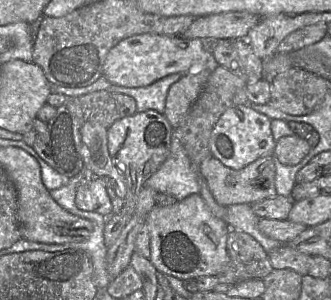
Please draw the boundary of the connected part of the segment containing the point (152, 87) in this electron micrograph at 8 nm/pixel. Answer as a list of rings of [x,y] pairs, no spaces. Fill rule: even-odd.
[[[181,73],[171,74],[152,84],[140,87],[127,87],[112,84],[107,91],[131,96],[136,102],[137,112],[155,110],[164,114],[169,89],[182,75]]]

